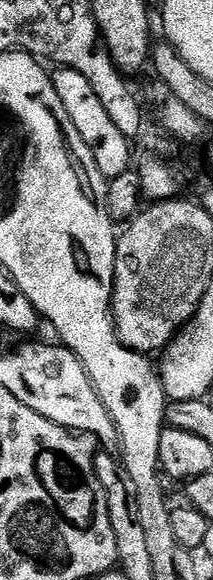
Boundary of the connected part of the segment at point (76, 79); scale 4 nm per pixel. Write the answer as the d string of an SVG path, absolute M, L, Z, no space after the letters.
M55 67L52 75L56 95L60 97L60 102L64 102L64 110L68 110L68 118L72 118L72 126L76 126L80 138L84 138L84 146L92 150L92 162L96 162L96 170L100 170L102 179L108 182L112 178L120 178L120 174L131 171L131 137L124 135L112 123L112 117L108 115L108 110L104 110L104 105L100 103L100 98L88 83L88 78L84 78L84 74L79 74L71 68L60 67Z

